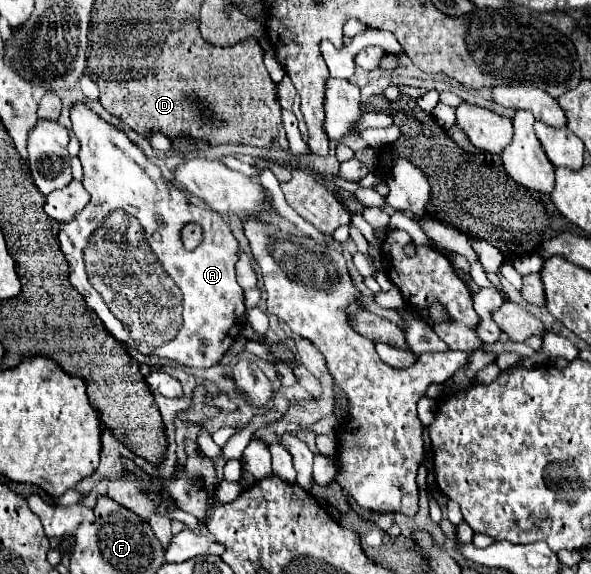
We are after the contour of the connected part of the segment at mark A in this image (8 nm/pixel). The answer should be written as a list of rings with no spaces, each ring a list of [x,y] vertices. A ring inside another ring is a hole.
[[[75,103],[71,107],[71,123],[81,143],[79,159],[85,171],[83,185],[89,187],[91,193],[91,201],[81,213],[101,221],[109,213],[125,213],[123,209],[127,209],[139,219],[147,231],[149,245],[183,293],[183,323],[175,335],[179,363],[203,369],[217,365],[237,339],[245,319],[243,289],[235,281],[239,243],[229,225],[219,213],[185,201],[185,191],[175,191],[175,187],[161,177],[159,167],[151,163],[123,131],[103,121],[89,107]],[[189,223],[199,223],[203,227],[203,239],[195,251],[187,251],[181,243],[181,229]]]

